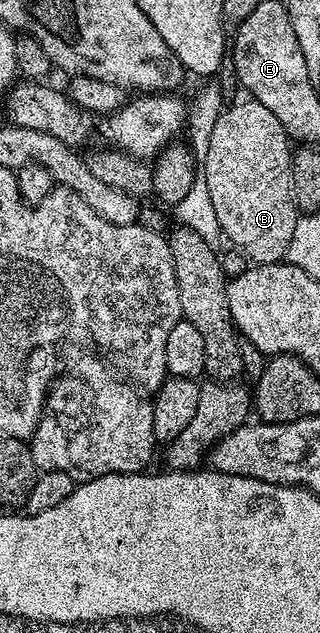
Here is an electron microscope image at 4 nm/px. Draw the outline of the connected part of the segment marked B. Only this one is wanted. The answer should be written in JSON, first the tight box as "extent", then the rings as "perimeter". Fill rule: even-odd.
{"extent":[200,100,300,263],"perimeter":[[[253,100],[227,105],[216,120],[209,141],[208,156],[200,162],[200,172],[207,177],[209,197],[216,212],[221,233],[235,242],[237,249],[251,263],[281,262],[286,257],[292,234],[300,217],[294,204],[290,155],[292,139],[284,132],[280,120],[264,108],[264,104]]]}

